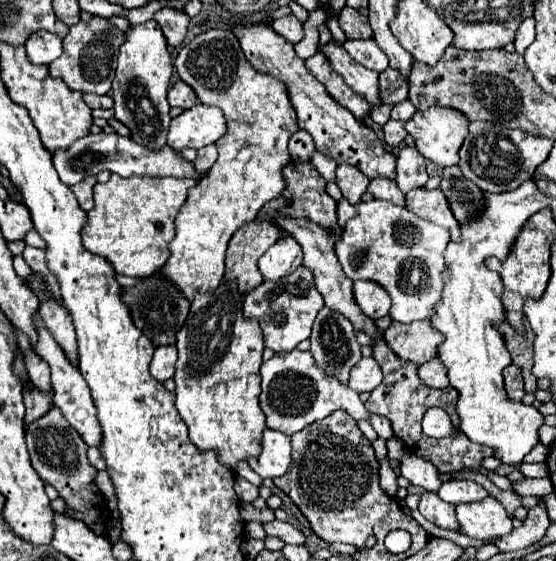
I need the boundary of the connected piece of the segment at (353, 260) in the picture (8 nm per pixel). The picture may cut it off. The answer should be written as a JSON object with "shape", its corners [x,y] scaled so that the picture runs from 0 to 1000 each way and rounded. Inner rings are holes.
{"shape":[[[647,358],[644,362],[644,383],[629,390],[615,412],[615,422],[604,430],[604,458],[622,487],[626,497],[644,501],[673,501],[683,512],[691,512],[705,533],[701,547],[701,565],[716,576],[741,576],[741,572],[770,572],[781,565],[781,551],[791,540],[795,529],[795,512],[799,512],[799,483],[802,483],[802,465],[799,465],[799,447],[809,430],[809,419],[799,405],[781,401],[730,369],[716,369],[701,358]]]}

